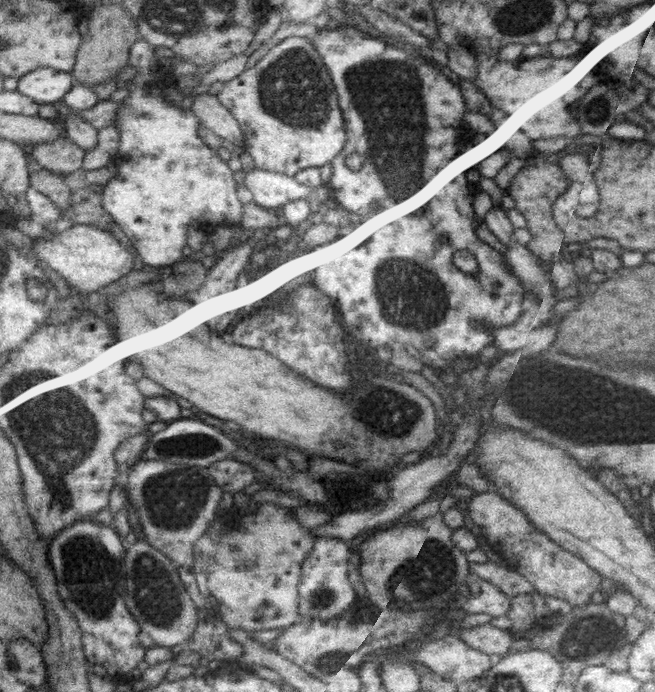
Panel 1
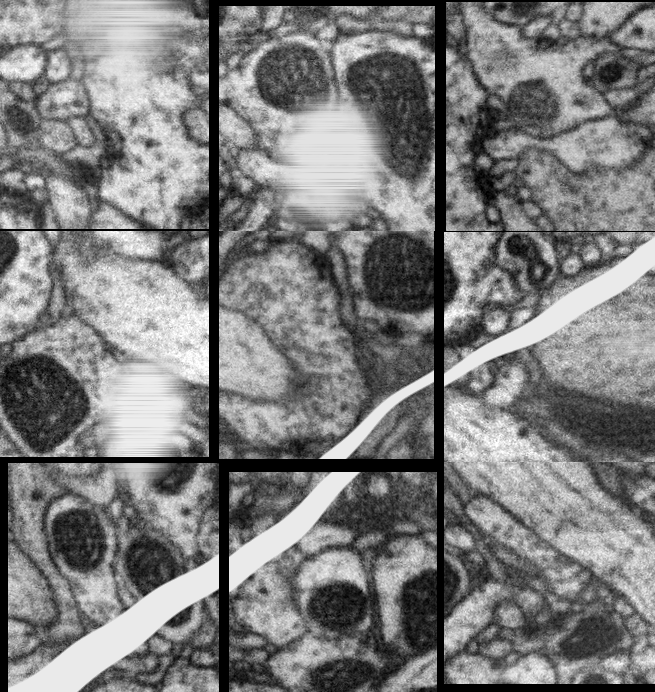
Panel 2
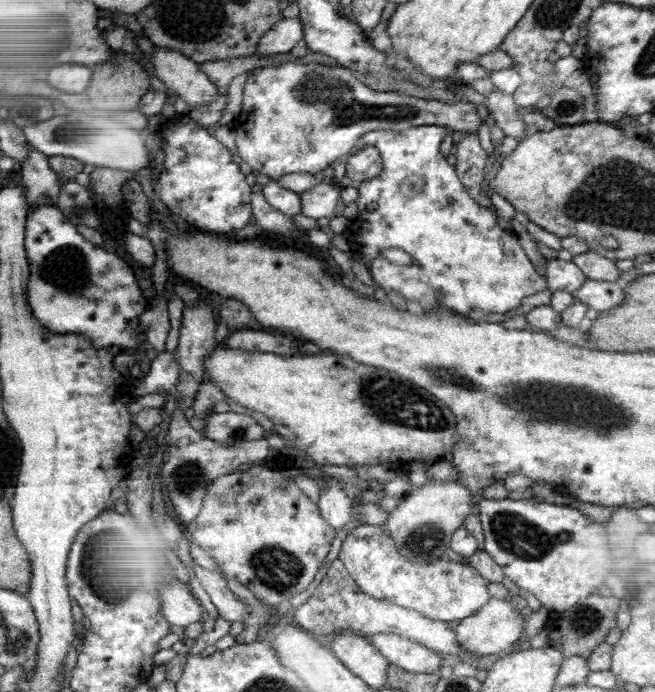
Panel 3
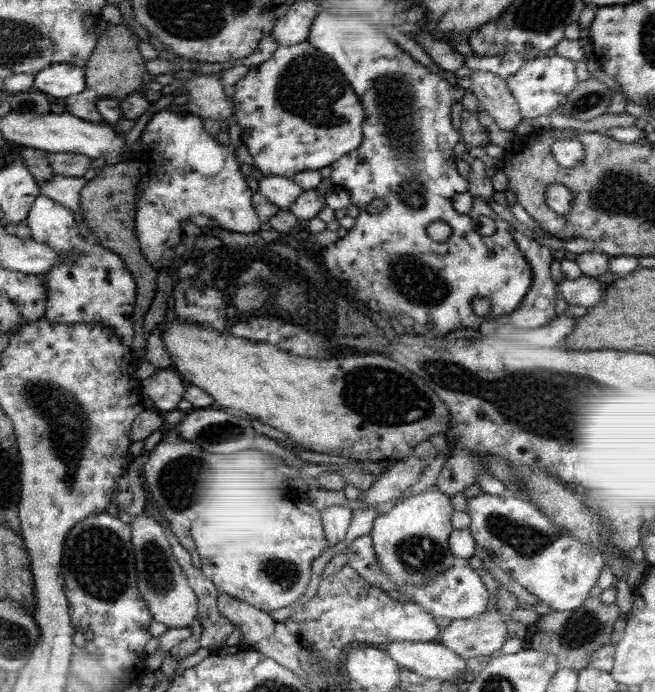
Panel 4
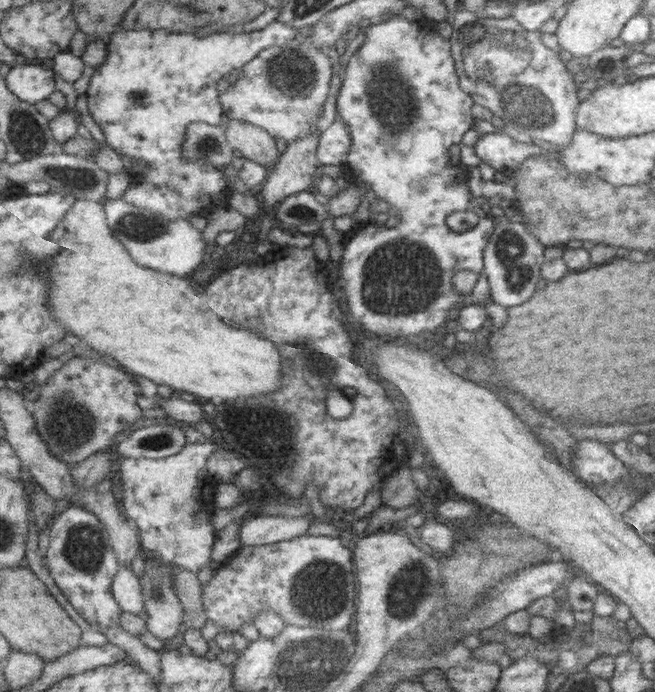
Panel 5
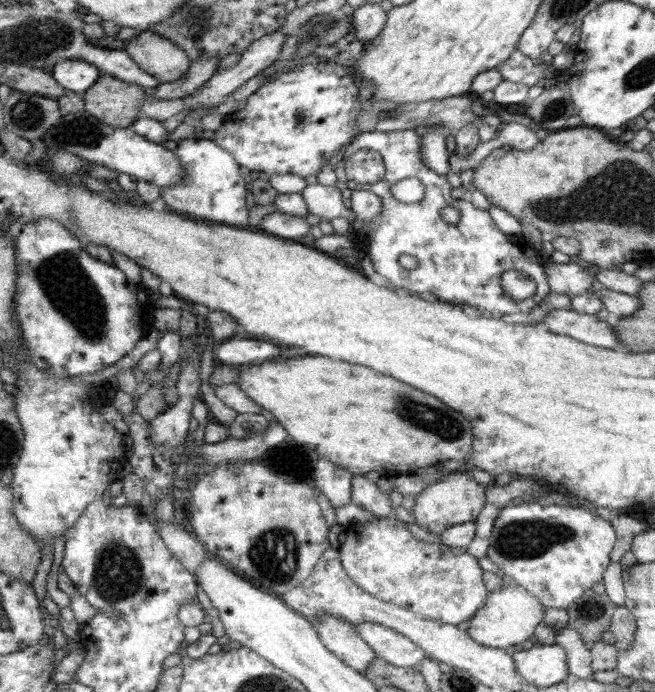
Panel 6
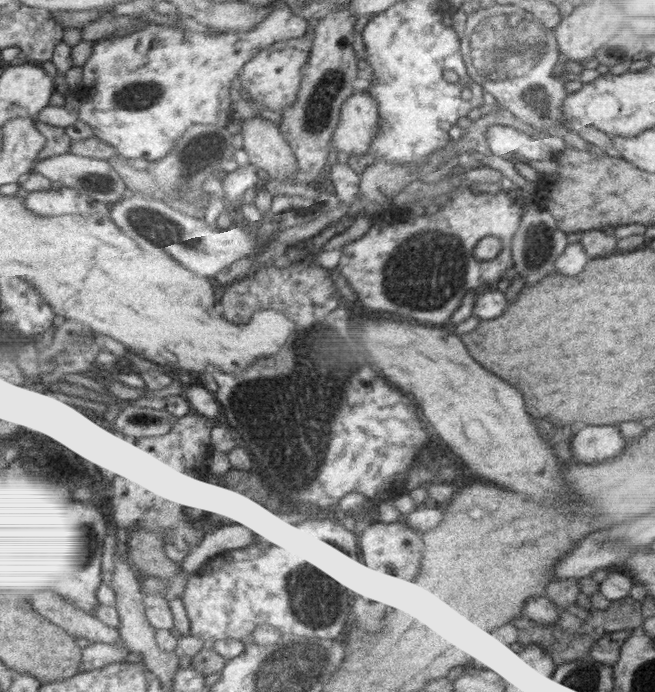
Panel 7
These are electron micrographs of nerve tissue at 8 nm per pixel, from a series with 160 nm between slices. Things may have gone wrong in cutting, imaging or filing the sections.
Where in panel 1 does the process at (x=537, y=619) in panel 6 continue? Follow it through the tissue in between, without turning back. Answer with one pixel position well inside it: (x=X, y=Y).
(x=489, y=639)

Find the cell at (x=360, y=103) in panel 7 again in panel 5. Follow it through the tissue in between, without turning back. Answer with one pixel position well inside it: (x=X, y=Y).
(x=335, y=143)

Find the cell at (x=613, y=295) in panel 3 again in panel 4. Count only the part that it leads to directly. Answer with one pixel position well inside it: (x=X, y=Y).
(x=587, y=291)

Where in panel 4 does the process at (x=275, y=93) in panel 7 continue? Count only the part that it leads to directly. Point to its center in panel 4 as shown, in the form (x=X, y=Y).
(x=298, y=114)

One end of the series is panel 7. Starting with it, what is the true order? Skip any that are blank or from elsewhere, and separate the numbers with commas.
7, 5, 2, 1, 4, 3, 6

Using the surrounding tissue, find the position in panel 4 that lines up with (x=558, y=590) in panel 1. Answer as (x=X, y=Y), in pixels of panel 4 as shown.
(x=547, y=590)

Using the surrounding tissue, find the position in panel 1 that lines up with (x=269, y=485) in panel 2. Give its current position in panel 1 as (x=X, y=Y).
(x=264, y=500)

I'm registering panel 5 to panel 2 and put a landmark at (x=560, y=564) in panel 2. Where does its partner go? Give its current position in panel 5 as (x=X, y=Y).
(x=554, y=566)

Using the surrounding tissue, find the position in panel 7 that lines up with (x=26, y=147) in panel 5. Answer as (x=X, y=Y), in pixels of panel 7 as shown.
(x=27, y=150)

